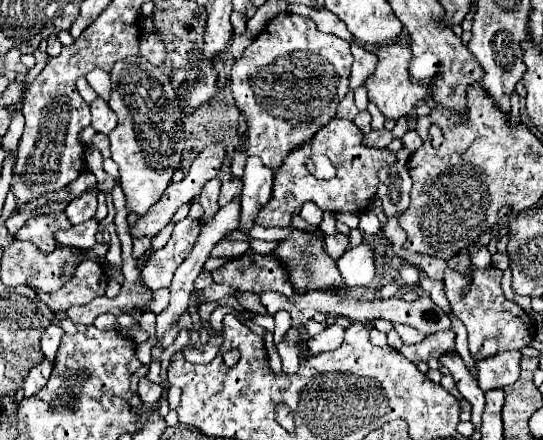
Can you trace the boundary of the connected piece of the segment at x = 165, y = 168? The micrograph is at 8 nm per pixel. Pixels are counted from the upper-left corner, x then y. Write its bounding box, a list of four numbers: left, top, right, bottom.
[109,56,183,216]

